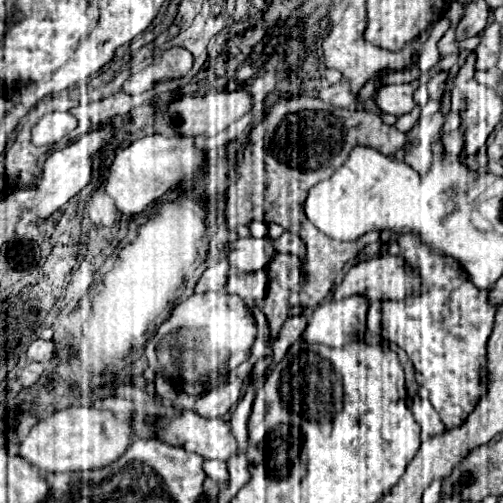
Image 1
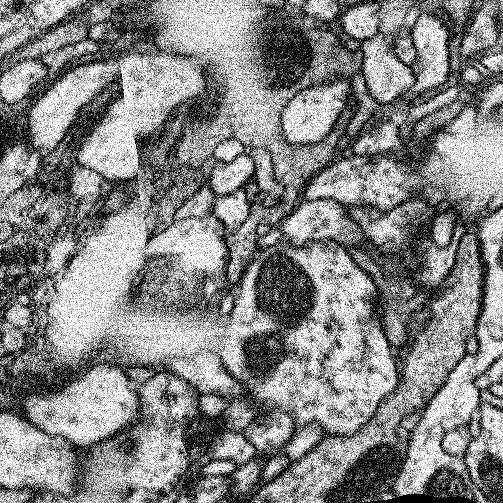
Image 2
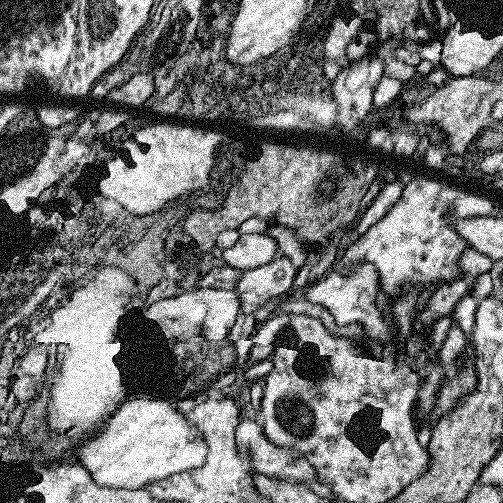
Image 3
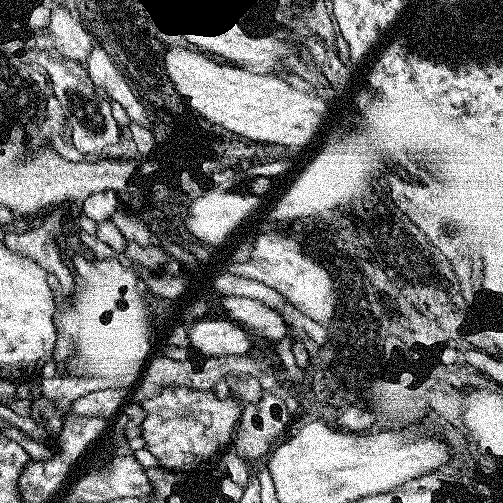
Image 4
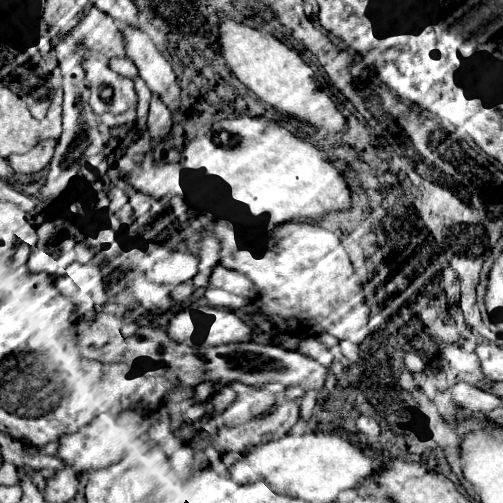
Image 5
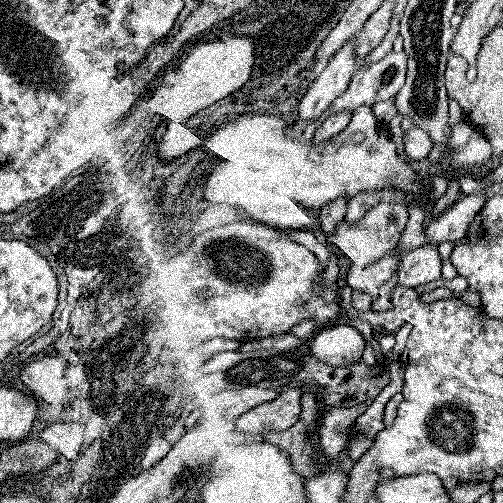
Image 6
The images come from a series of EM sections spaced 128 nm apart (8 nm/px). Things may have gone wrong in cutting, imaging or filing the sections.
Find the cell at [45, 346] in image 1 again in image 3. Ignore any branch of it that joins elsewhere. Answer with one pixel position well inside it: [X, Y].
[34, 365]

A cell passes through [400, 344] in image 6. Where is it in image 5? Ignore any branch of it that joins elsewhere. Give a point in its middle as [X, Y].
[67, 285]

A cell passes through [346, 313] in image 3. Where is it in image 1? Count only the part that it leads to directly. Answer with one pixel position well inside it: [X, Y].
[335, 323]

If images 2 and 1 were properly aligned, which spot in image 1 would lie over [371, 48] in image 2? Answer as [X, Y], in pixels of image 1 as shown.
[409, 132]

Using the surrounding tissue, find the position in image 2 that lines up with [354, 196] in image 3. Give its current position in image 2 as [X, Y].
[335, 124]

